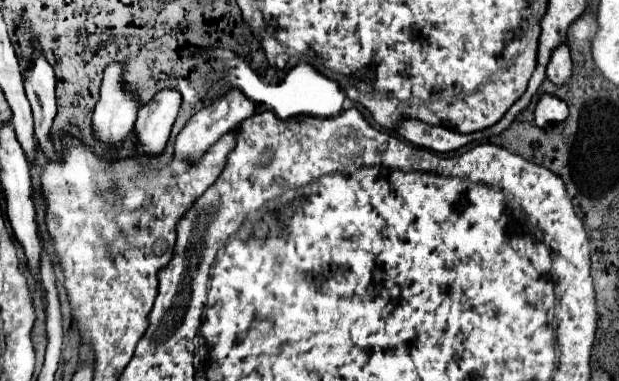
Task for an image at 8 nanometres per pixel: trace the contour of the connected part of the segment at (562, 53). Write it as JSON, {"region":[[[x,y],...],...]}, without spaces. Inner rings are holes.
{"region":[[[559,45],[555,53],[551,53],[551,59],[547,65],[547,77],[559,85],[567,83],[567,79],[571,77],[571,57],[569,57],[567,45]]]}

